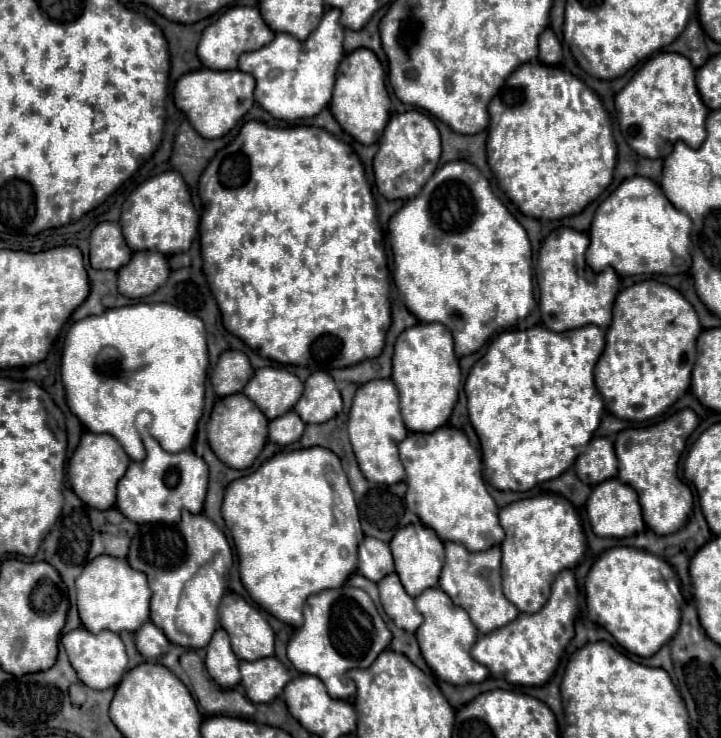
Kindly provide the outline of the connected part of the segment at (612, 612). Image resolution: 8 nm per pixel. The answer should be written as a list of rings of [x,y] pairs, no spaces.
[[[629,546],[605,550],[585,580],[589,620],[603,626],[619,646],[641,658],[653,656],[679,628],[681,592],[675,570],[659,556]]]

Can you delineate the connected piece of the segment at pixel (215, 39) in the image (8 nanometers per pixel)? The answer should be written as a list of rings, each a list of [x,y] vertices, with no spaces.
[[[237,6],[237,8],[229,8],[217,22],[213,22],[203,30],[203,36],[197,46],[197,56],[203,62],[203,66],[209,70],[235,70],[241,54],[259,50],[265,44],[269,44],[273,38],[275,32],[271,32],[271,28],[263,22],[257,8]]]

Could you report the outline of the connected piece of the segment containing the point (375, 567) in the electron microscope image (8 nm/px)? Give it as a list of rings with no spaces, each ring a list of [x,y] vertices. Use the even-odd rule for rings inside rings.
[[[365,538],[358,548],[358,571],[371,582],[379,582],[387,574],[393,574],[393,556],[387,542],[377,538]]]

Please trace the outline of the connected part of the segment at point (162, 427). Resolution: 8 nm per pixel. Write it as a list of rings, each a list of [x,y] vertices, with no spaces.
[[[137,302],[105,310],[101,316],[87,316],[69,328],[61,358],[61,380],[67,394],[67,406],[83,426],[95,434],[111,434],[127,450],[131,460],[141,462],[145,458],[145,448],[143,438],[135,428],[135,416],[143,410],[153,416],[149,434],[159,440],[163,450],[181,452],[191,448],[197,424],[203,416],[207,366],[209,354],[201,318],[167,302]]]

